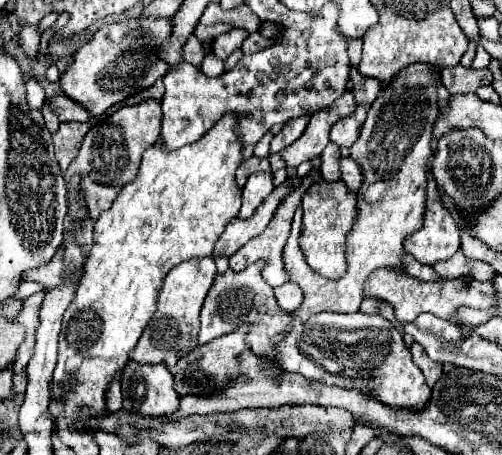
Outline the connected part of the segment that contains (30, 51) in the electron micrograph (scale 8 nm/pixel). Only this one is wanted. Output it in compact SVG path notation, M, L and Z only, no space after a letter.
M36 25L20 29L18 43L22 45L22 49L24 49L24 53L26 53L28 59L36 59L38 57L38 39L40 39L40 35L38 35Z

